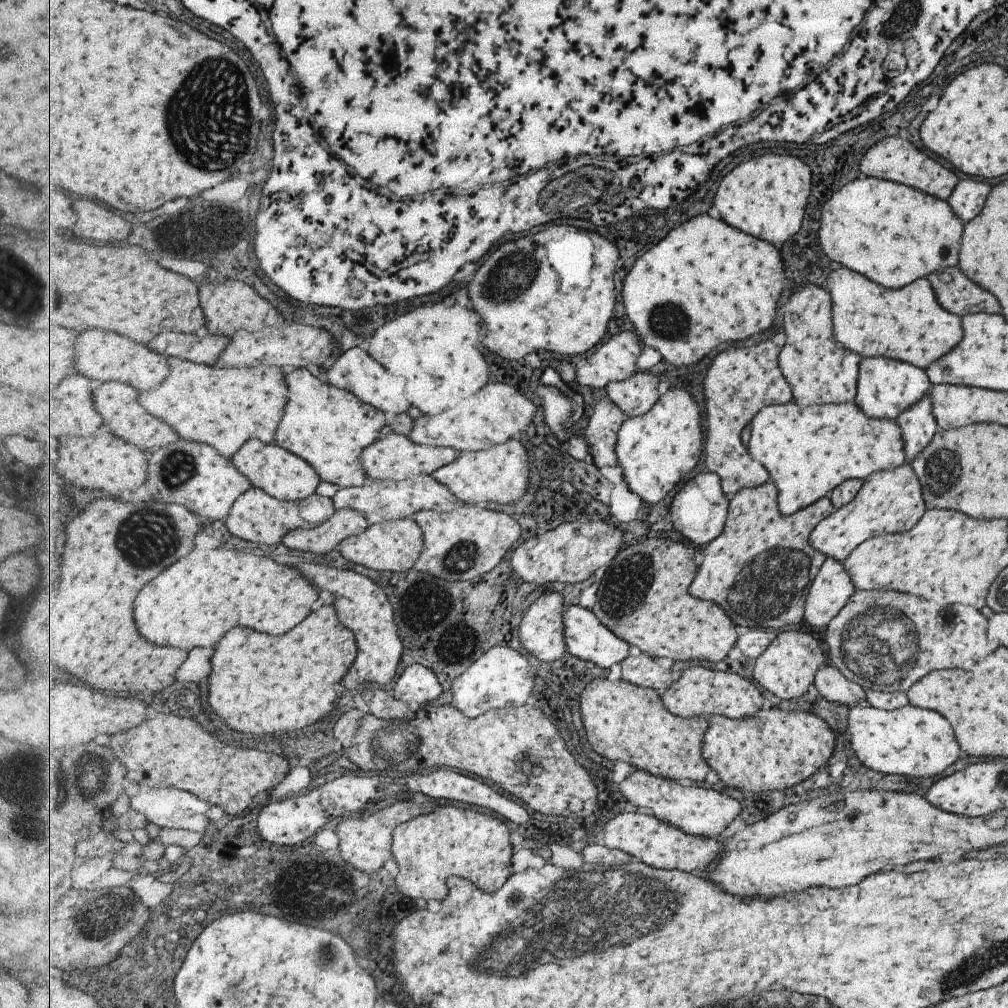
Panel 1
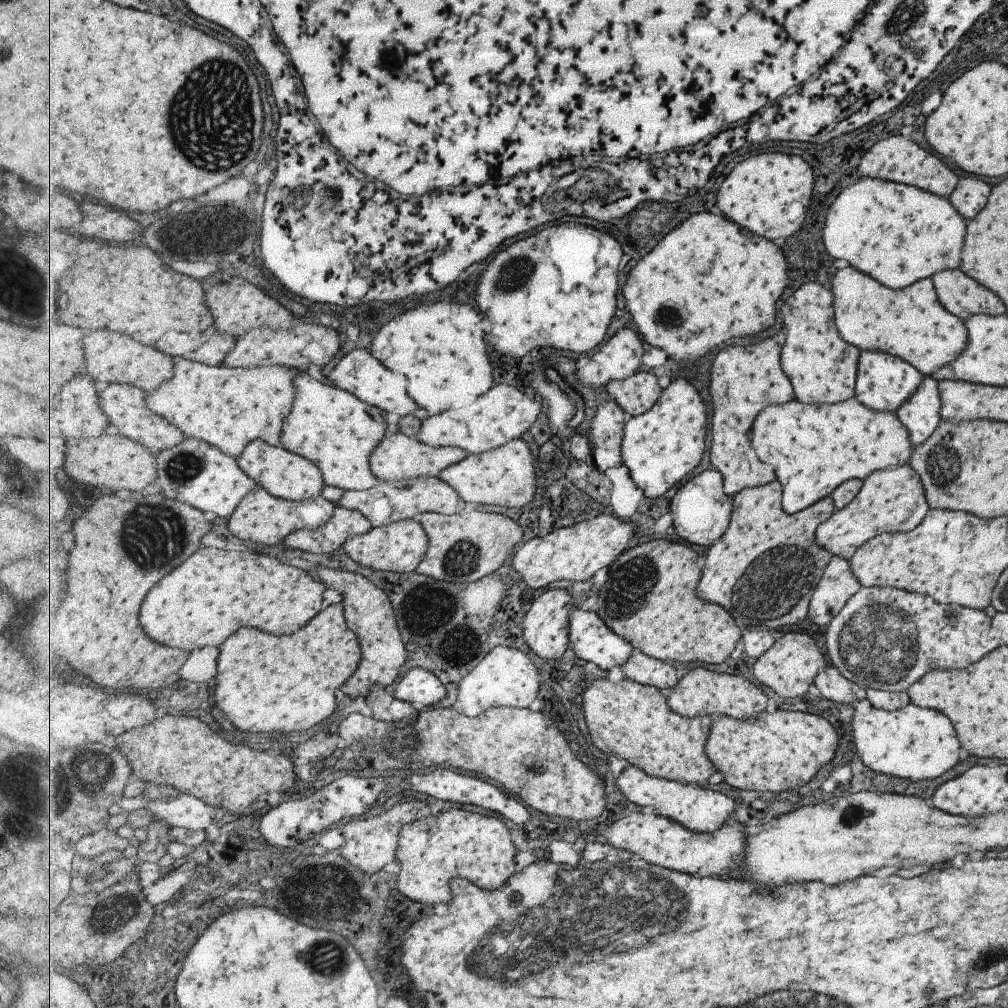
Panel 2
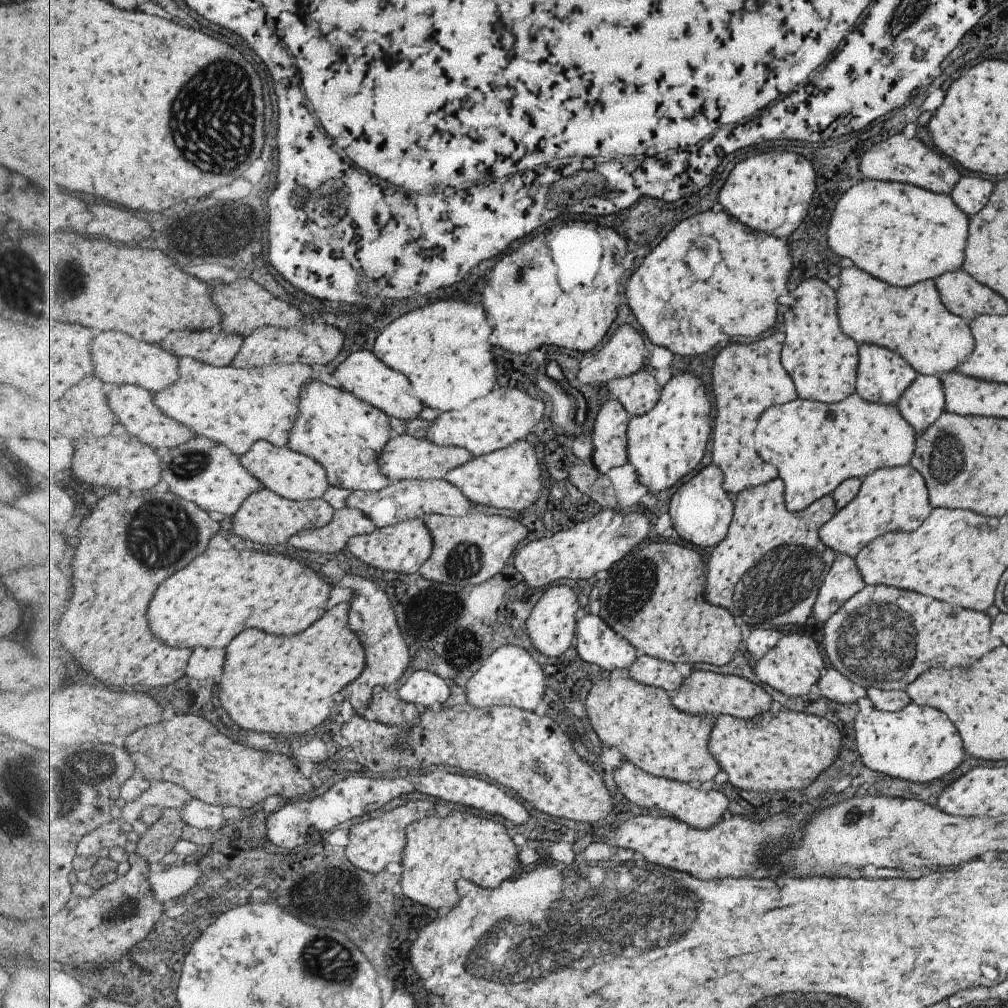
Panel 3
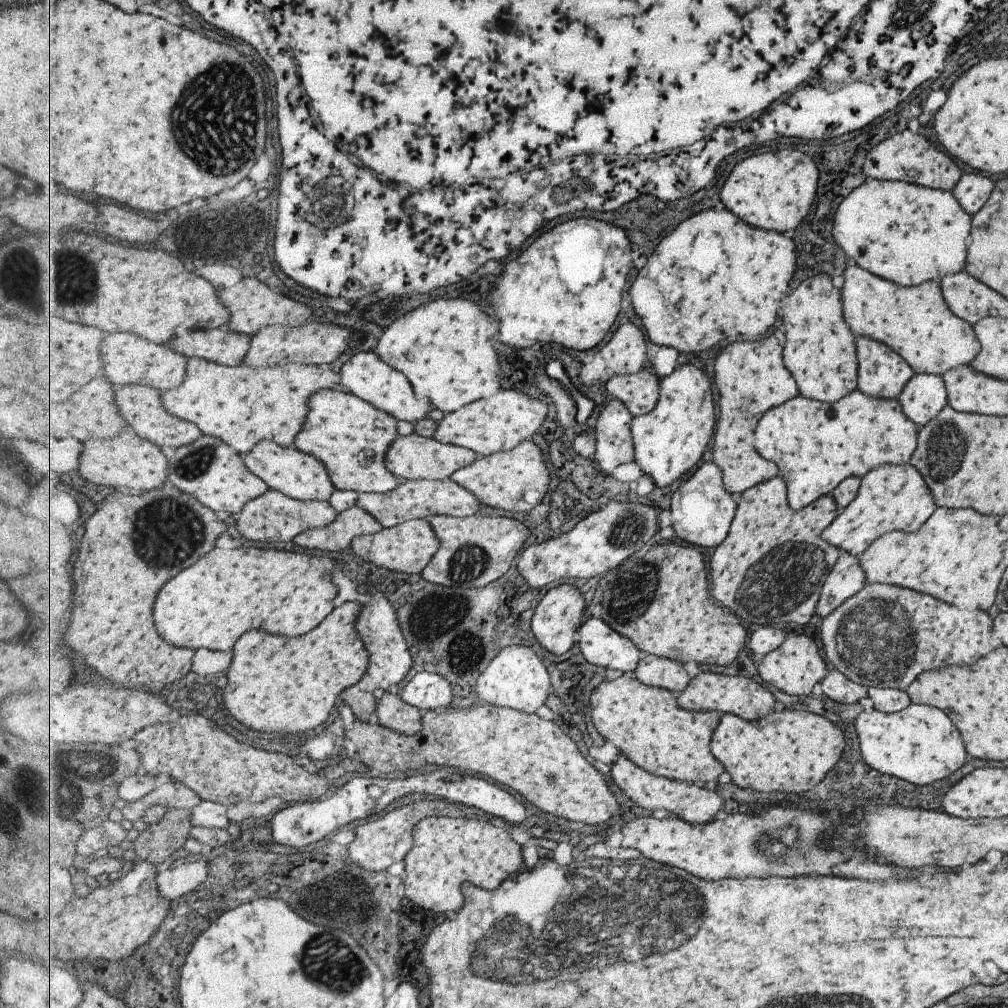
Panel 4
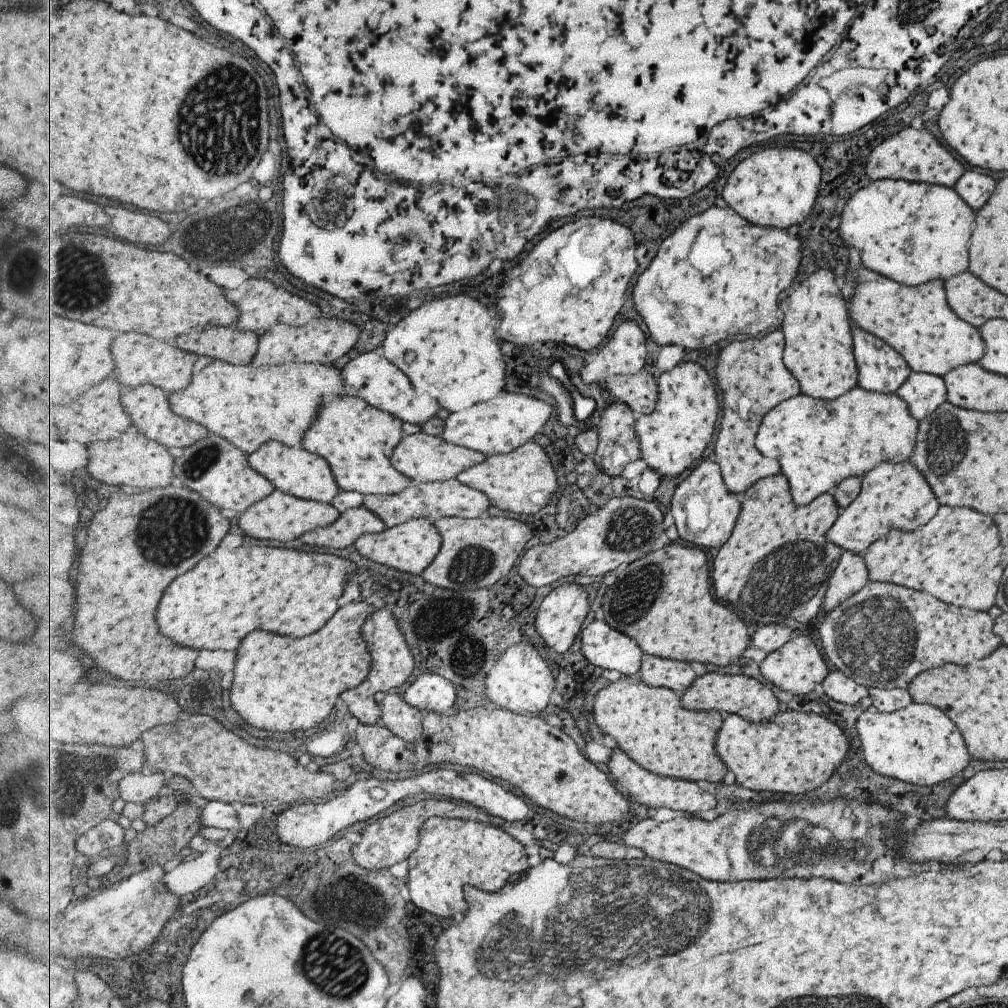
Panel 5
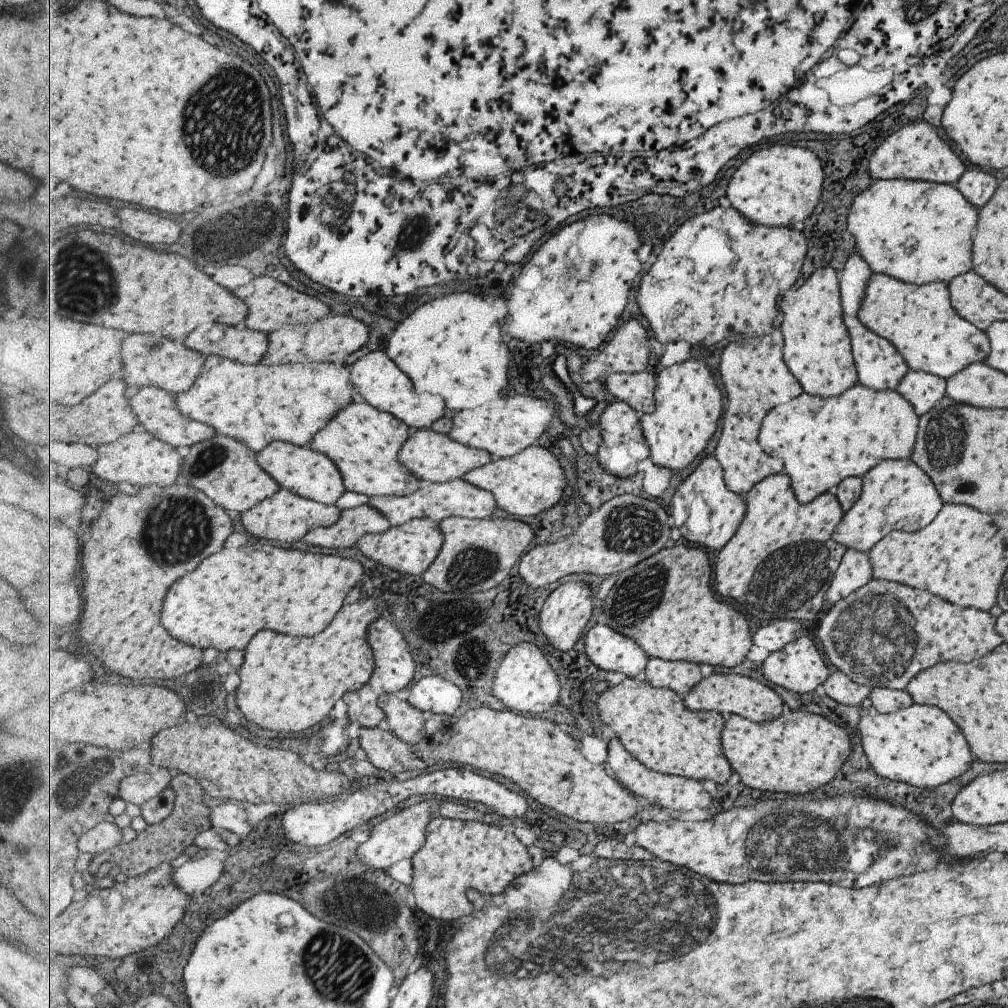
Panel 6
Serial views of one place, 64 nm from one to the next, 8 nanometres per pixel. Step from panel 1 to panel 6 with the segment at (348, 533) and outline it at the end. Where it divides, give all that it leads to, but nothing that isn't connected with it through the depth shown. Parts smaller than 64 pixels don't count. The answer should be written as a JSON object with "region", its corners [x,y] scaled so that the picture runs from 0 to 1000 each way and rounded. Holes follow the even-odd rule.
{"region":[[[365,499],[340,507],[339,514],[328,523],[309,526],[302,538],[324,546],[344,546],[354,542],[356,536],[365,529],[381,530],[388,524],[387,516]]]}

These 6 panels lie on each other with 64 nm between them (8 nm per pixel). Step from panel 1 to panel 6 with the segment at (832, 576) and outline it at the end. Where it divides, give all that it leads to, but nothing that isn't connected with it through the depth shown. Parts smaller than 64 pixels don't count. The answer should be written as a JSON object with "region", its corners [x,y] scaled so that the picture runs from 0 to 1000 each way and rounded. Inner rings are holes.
{"region":[[[839,545],[828,571],[824,573],[818,588],[821,601],[842,592],[847,585],[854,583],[865,573],[864,560],[860,549]]]}

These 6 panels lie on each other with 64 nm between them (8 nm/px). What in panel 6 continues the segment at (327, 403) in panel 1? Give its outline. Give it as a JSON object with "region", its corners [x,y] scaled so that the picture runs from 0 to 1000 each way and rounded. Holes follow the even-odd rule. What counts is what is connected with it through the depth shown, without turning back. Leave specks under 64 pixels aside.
{"region":[[[356,396],[332,413],[332,419],[322,423],[310,436],[307,443],[330,456],[338,467],[343,487],[366,494],[387,491],[402,493],[410,491],[422,480],[395,458],[395,451],[410,430],[410,426],[391,411],[377,408]]]}

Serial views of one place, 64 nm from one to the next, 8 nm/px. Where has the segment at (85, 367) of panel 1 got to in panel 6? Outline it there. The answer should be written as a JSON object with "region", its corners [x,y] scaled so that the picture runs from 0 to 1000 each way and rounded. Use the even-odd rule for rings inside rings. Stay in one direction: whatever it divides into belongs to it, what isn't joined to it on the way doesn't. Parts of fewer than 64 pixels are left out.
{"region":[[[132,331],[126,335],[126,339],[122,339],[122,359],[126,359],[126,363],[122,363],[122,371],[128,383],[162,383],[166,389],[178,391],[186,389],[193,381],[203,361],[203,353],[182,341],[174,341],[168,335]]]}

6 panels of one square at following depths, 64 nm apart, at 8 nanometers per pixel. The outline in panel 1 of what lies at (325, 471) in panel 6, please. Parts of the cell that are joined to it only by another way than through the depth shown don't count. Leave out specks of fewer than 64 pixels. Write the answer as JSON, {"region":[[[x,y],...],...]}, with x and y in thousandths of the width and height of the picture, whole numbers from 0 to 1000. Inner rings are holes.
{"region":[[[255,435],[245,438],[229,456],[232,462],[248,475],[252,483],[279,497],[294,498],[309,493],[314,488],[314,482],[319,477],[315,468],[303,455],[279,442],[259,438]]]}

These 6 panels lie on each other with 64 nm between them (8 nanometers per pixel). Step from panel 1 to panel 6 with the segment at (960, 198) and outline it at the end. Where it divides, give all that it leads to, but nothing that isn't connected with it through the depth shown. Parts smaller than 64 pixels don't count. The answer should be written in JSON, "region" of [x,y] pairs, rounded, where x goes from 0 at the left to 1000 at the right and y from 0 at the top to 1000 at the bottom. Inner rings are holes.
{"region":[[[969,167],[957,168],[946,183],[949,188],[955,192],[955,196],[959,196],[959,200],[963,200],[967,206],[973,206],[983,196],[989,184],[990,181],[983,173],[969,169]]]}

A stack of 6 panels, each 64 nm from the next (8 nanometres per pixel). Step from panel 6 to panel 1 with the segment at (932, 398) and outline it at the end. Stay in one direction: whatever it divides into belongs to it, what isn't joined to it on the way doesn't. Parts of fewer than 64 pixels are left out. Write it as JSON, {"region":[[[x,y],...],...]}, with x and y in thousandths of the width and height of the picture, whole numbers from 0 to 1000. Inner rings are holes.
{"region":[[[923,387],[907,403],[892,411],[887,419],[893,428],[897,454],[903,460],[925,438],[931,427],[925,415]]]}

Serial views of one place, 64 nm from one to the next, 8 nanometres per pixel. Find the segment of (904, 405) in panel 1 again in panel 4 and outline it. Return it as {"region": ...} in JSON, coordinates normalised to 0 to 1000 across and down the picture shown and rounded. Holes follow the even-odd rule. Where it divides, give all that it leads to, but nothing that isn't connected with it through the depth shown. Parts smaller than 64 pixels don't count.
{"region":[[[852,333],[848,338],[848,343],[851,346],[852,367],[850,367],[850,387],[856,391],[862,391],[864,395],[890,395],[892,389],[898,380],[903,377],[907,369],[904,364],[888,351],[881,343],[874,339],[868,339],[864,335]]]}

